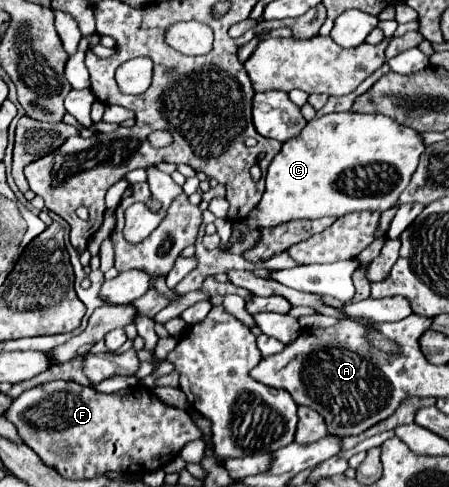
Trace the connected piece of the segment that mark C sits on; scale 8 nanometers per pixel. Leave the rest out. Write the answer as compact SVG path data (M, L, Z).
M329 113L315 117L305 125L297 139L283 143L281 151L273 157L267 177L265 193L259 205L249 213L245 223L249 227L273 227L291 219L319 219L319 217L341 217L353 211L387 211L391 209L403 189L409 185L413 171L417 169L419 155L425 145L417 131L403 127L387 115L361 115L361 113Z

